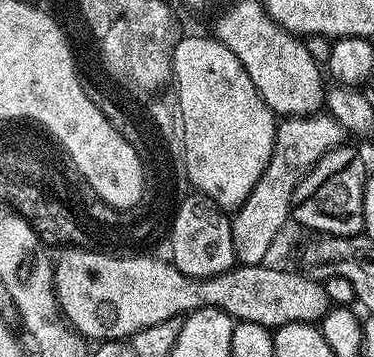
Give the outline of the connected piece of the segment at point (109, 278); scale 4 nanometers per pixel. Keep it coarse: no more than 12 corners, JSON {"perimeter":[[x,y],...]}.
{"perimeter":[[62,250],[53,292],[89,341],[218,307],[316,324],[324,282],[243,267],[193,279],[168,258]]}

